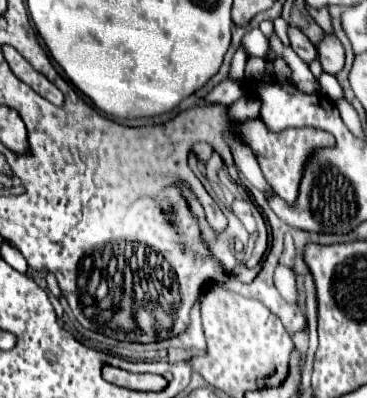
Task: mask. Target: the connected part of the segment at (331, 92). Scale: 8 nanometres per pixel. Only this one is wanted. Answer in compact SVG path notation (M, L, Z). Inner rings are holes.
M321 74L319 76L319 84L321 84L321 94L325 96L325 98L329 98L329 100L333 100L333 102L337 102L337 100L341 100L341 98L345 98L345 94L343 94L343 88L341 88L341 84L337 82L337 78L335 76L331 76L331 74Z

